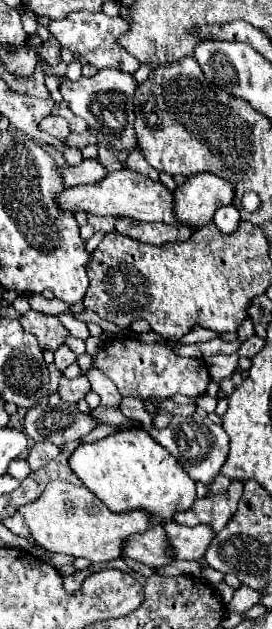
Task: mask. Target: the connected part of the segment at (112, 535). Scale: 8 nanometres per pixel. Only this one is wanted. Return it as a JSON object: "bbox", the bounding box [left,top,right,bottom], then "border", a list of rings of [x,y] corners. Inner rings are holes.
{"bbox":[19,481,149,563],"border":[[[51,481],[41,497],[21,505],[19,513],[25,517],[29,533],[39,547],[71,557],[83,557],[91,563],[105,563],[121,557],[125,539],[145,531],[149,521],[143,511],[113,513],[87,487],[67,481]]]}

